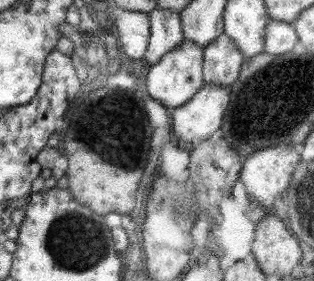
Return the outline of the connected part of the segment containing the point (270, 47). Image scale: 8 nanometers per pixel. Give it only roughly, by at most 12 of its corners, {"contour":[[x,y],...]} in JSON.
{"contour":[[267,22],[263,53],[288,55],[298,48],[290,23]]}

